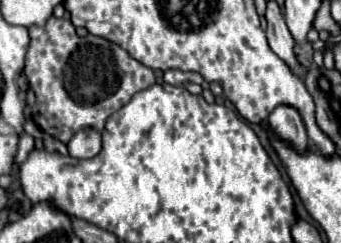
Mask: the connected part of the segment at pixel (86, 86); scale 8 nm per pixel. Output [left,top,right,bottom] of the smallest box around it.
[25,17,157,143]

